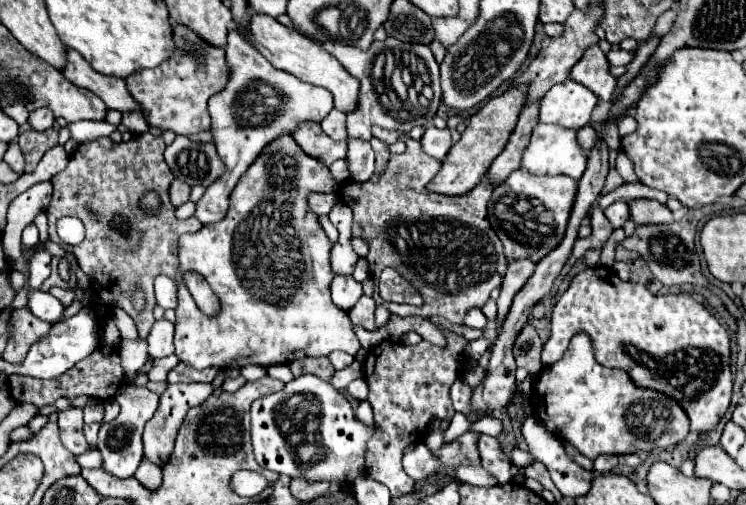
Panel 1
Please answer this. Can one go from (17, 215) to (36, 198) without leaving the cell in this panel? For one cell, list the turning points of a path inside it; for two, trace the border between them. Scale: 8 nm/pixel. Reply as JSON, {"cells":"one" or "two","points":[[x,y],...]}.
{"cells":"one","points":[[28,209]]}

